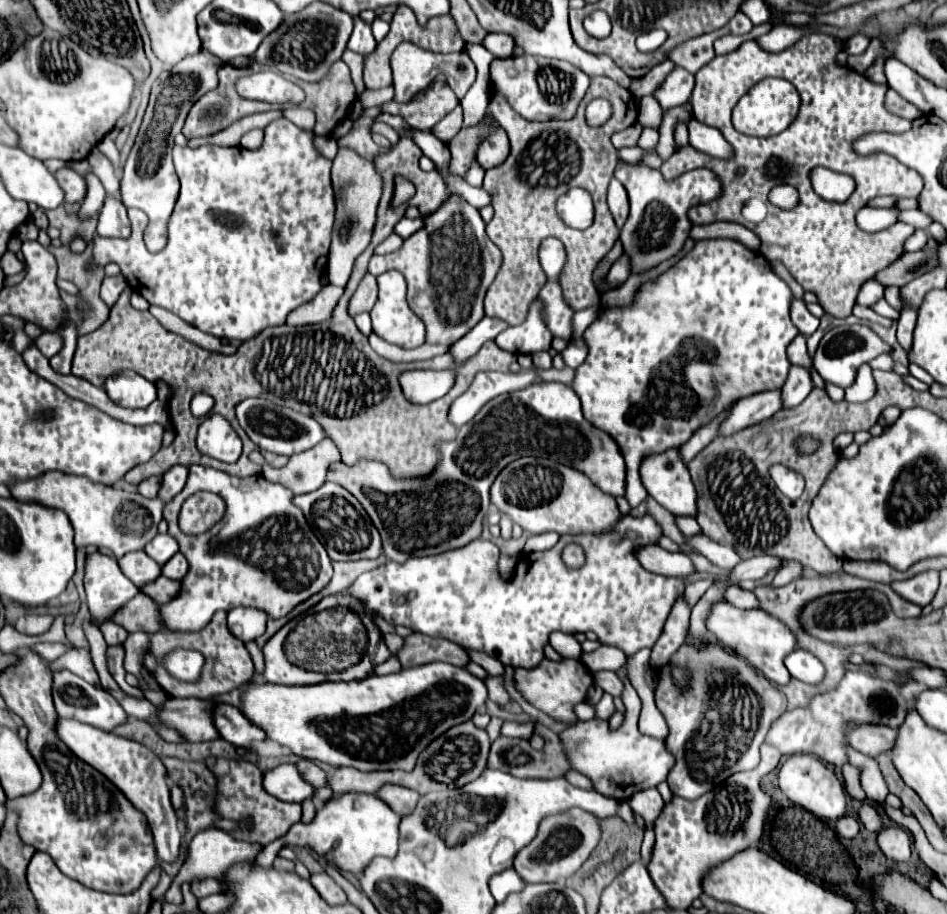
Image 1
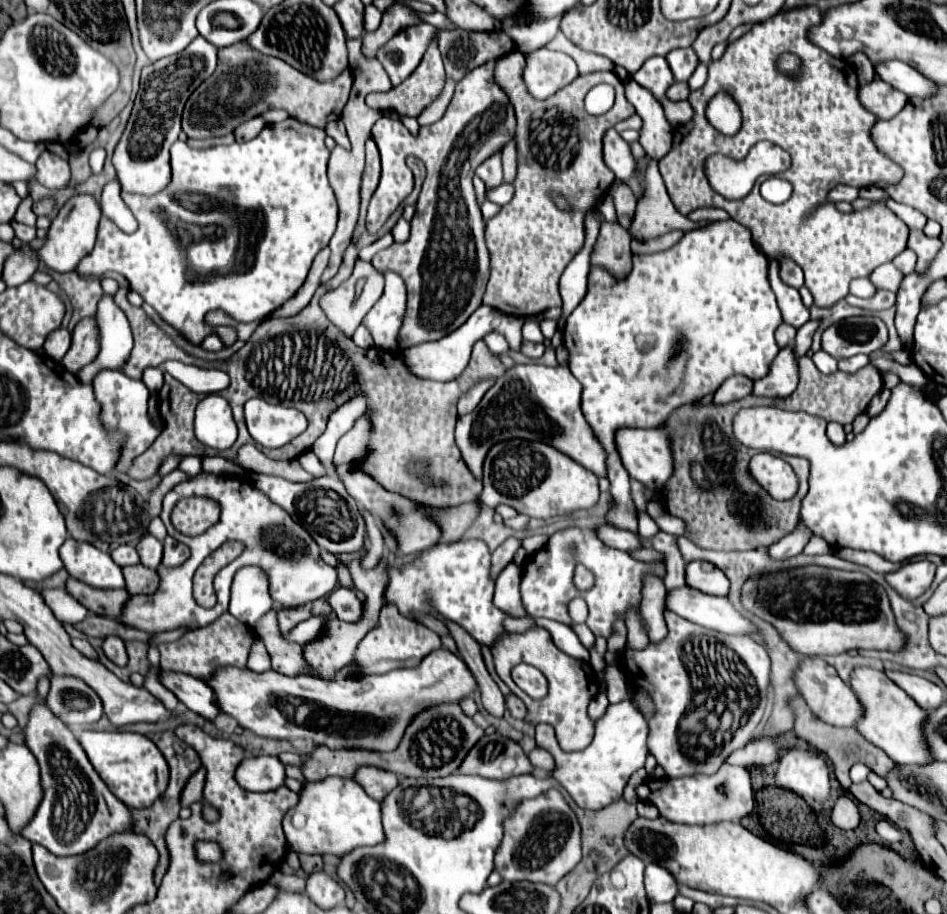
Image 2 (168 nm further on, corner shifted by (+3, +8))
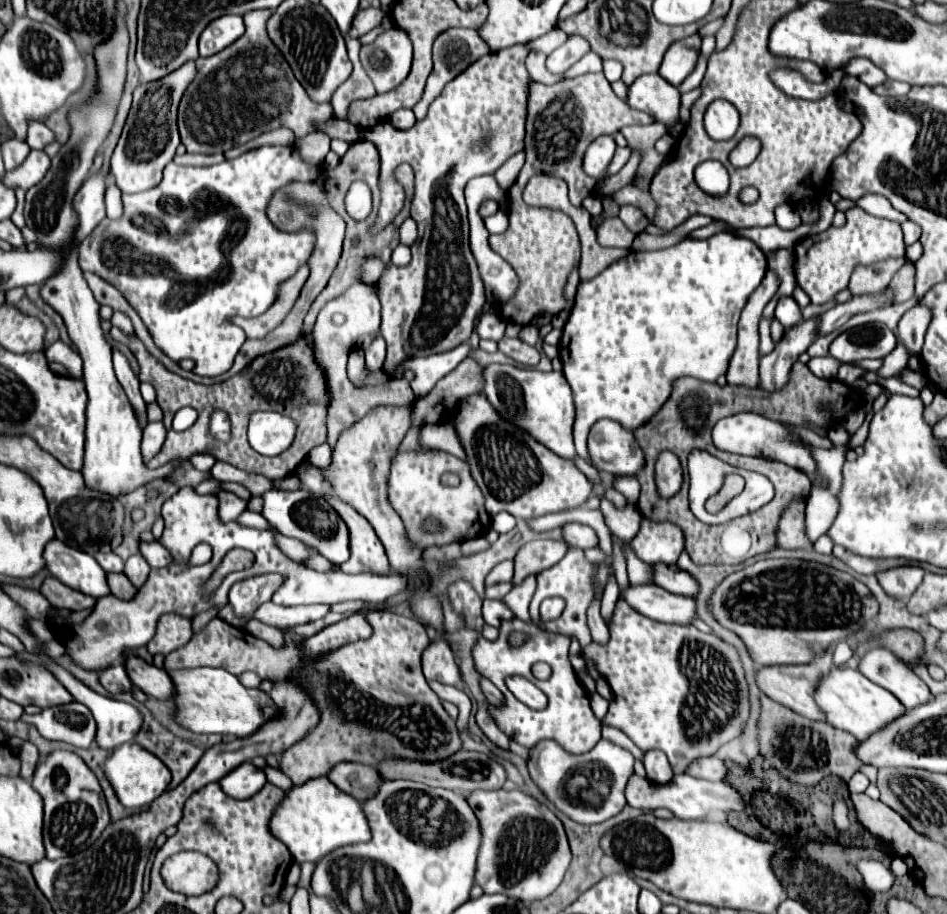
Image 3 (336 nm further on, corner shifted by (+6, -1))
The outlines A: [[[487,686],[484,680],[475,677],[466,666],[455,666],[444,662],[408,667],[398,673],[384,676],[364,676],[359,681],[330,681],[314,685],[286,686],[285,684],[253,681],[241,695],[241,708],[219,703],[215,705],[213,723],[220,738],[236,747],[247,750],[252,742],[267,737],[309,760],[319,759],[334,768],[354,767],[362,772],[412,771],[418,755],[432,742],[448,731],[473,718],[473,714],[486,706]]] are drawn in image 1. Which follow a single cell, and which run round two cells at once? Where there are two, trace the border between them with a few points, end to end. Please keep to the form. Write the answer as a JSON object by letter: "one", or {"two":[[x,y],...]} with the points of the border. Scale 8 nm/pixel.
{"A":{"two":[[240,709],[264,732],[266,737]]}}

